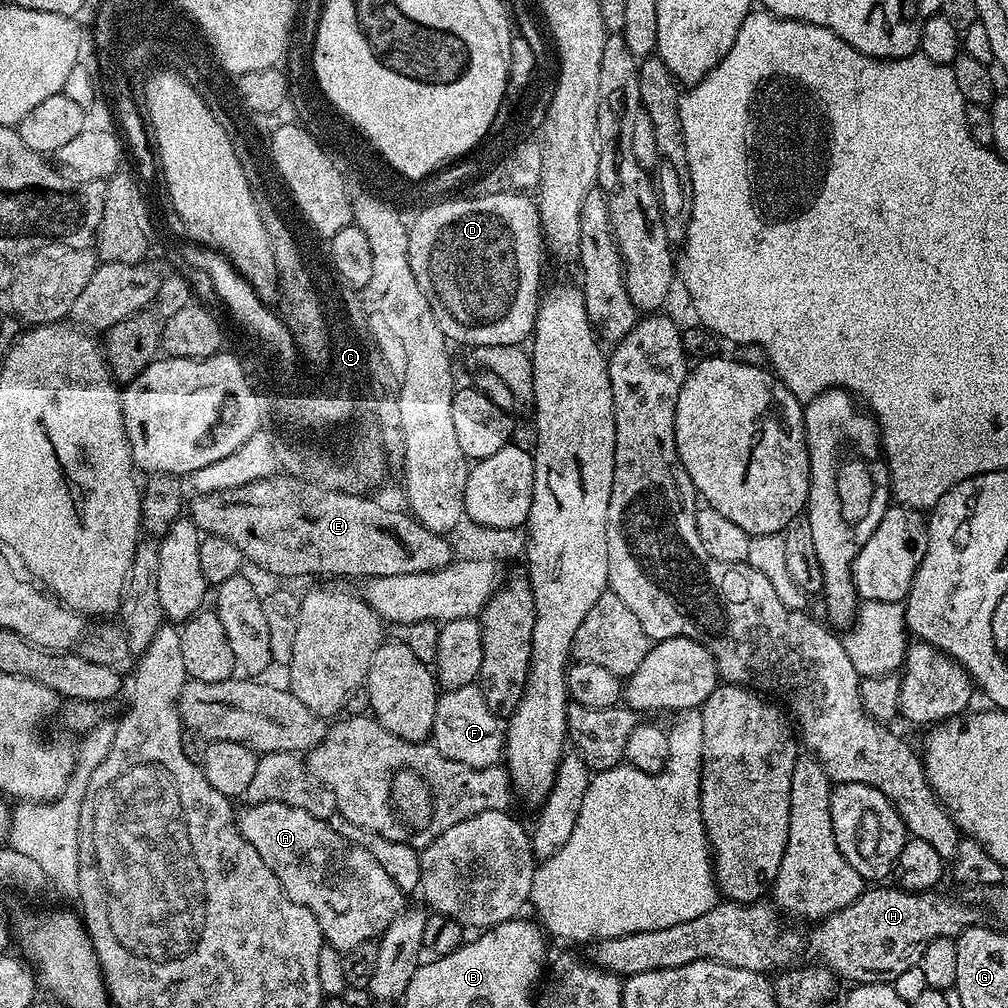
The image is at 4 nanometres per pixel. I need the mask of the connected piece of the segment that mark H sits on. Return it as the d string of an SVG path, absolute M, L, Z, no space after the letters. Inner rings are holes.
M868 886L865 887L864 893L853 902L850 906L846 906L842 910L838 910L834 914L830 914L824 920L813 923L812 928L808 932L808 952L813 956L813 961L819 962L823 967L829 968L837 977L843 978L857 984L892 984L898 978L898 974L902 974L902 970L910 970L912 967L919 965L922 950L926 950L926 946L934 938L957 937L961 932L965 932L967 928L973 927L977 923L976 912L968 904L963 904L960 900L955 900L952 896L939 896L939 891L929 890L926 892L906 892L899 886L893 888L884 888L888 886Z

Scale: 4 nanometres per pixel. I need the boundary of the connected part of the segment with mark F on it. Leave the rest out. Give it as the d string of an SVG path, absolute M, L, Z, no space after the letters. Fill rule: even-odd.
M476 684L455 688L449 692L441 691L437 695L430 740L442 754L446 754L446 758L462 762L462 766L471 768L491 768L499 765L505 735L501 717L494 715L490 706L486 706L486 698L482 698L482 690Z

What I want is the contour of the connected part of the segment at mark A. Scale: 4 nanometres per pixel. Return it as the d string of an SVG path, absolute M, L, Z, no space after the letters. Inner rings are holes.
M277 800L248 804L245 809L238 816L242 838L246 838L246 842L250 842L254 850L258 850L262 862L270 866L285 894L294 902L306 905L310 914L318 918L318 926L327 947L336 948L343 954L358 946L358 942L376 940L406 906L405 893L400 891L394 878L390 878L390 874L382 870L380 863L366 849L342 838L342 834L338 834L328 825L327 819Z

